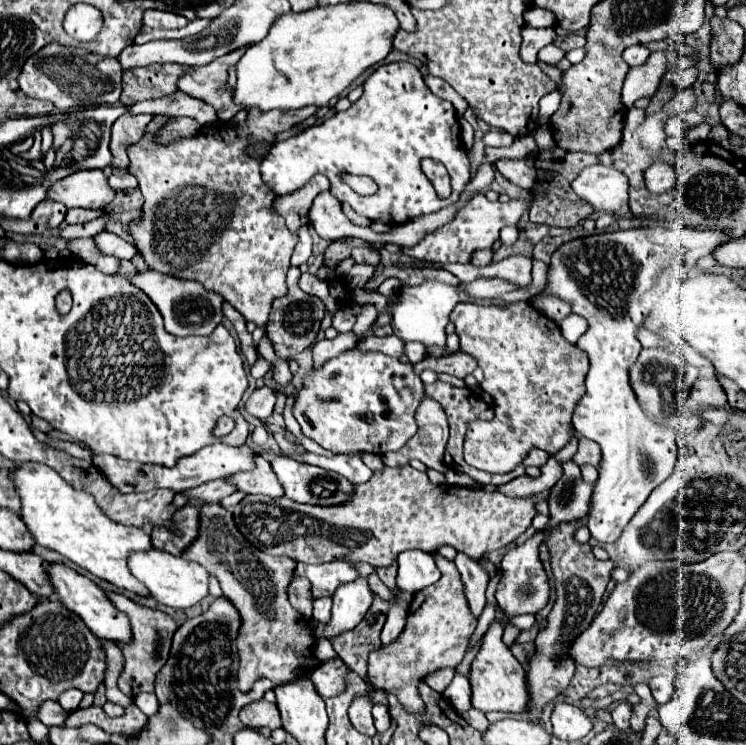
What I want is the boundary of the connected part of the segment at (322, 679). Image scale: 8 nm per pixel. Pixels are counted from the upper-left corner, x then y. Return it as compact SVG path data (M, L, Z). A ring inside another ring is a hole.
M340 657L328 659L328 661L322 661L312 671L312 683L316 685L322 697L334 697L346 691L348 687L346 673L350 673L350 667L346 667L346 663Z

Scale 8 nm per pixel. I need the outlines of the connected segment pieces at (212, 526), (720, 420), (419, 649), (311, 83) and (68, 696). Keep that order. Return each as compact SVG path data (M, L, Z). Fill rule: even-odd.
M206 503L200 507L198 537L182 551L184 559L200 563L210 575L220 581L222 593L238 605L242 615L242 631L238 635L238 685L248 691L258 677L268 677L274 685L294 679L302 673L306 663L302 655L310 655L314 637L308 635L308 621L298 627L302 617L290 607L286 587L290 583L290 571L294 571L294 559L266 555L246 541L234 523L234 515L220 503Z
M706 409L706 411L702 413L702 417L704 417L706 421L710 421L710 423L714 423L714 425L726 425L730 413L728 413L726 409Z
M430 553L430 555L434 557L442 573L442 579L414 593L408 609L408 623L400 639L390 647L372 651L368 657L368 681L372 689L386 689L386 691L394 689L394 695L398 697L402 707L414 715L422 715L426 709L416 681L440 667L456 667L462 661L464 653L468 651L470 637L474 635L478 625L478 619L472 615L468 607L464 595L464 583L458 575L458 569L454 567L454 561L444 559L440 553ZM410 675L414 675L416 681L410 679Z
M350 1L338 3L330 7L314 7L302 13L286 13L276 19L266 39L252 45L246 55L236 65L236 89L234 89L234 103L242 109L258 107L262 113L280 109L280 111L296 111L308 105L328 105L332 97L338 97L362 71L370 65L382 61L390 49L394 31L398 29L398 19L394 11L384 5L366 3L366 1Z
M68 689L68 691L64 691L60 697L58 697L58 703L66 709L66 711L76 711L78 709L78 705L80 705L80 701L82 701L82 691L80 689Z

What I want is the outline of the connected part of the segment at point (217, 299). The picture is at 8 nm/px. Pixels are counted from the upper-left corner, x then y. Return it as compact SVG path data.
M140 271L134 277L136 287L140 287L158 307L158 311L164 317L164 327L172 335L210 335L214 327L222 321L222 297L214 291L206 291L202 285L194 281L182 281L174 279L172 275L164 275L158 271Z

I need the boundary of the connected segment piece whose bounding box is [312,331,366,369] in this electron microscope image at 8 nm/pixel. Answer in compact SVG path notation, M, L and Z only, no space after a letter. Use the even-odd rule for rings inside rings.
M348 331L348 333L342 333L334 339L324 339L324 341L316 341L314 347L312 347L312 357L314 357L314 369L320 369L326 361L338 357L340 353L348 351L348 349L354 349L358 345L358 341L366 337L366 335L356 335L354 331Z

